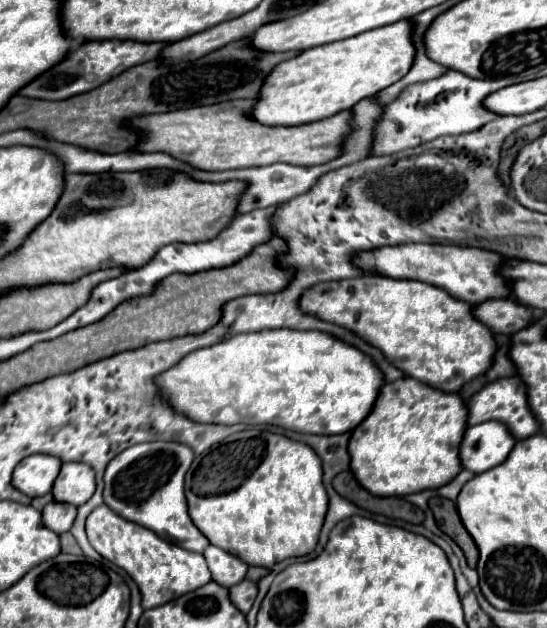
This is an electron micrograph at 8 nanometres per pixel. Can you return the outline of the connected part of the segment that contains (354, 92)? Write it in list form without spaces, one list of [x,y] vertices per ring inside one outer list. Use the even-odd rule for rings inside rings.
[[[400,20],[284,60],[264,78],[264,88],[256,98],[256,120],[260,124],[308,124],[350,110],[356,102],[388,88],[410,70],[414,60],[410,34],[412,24]]]

